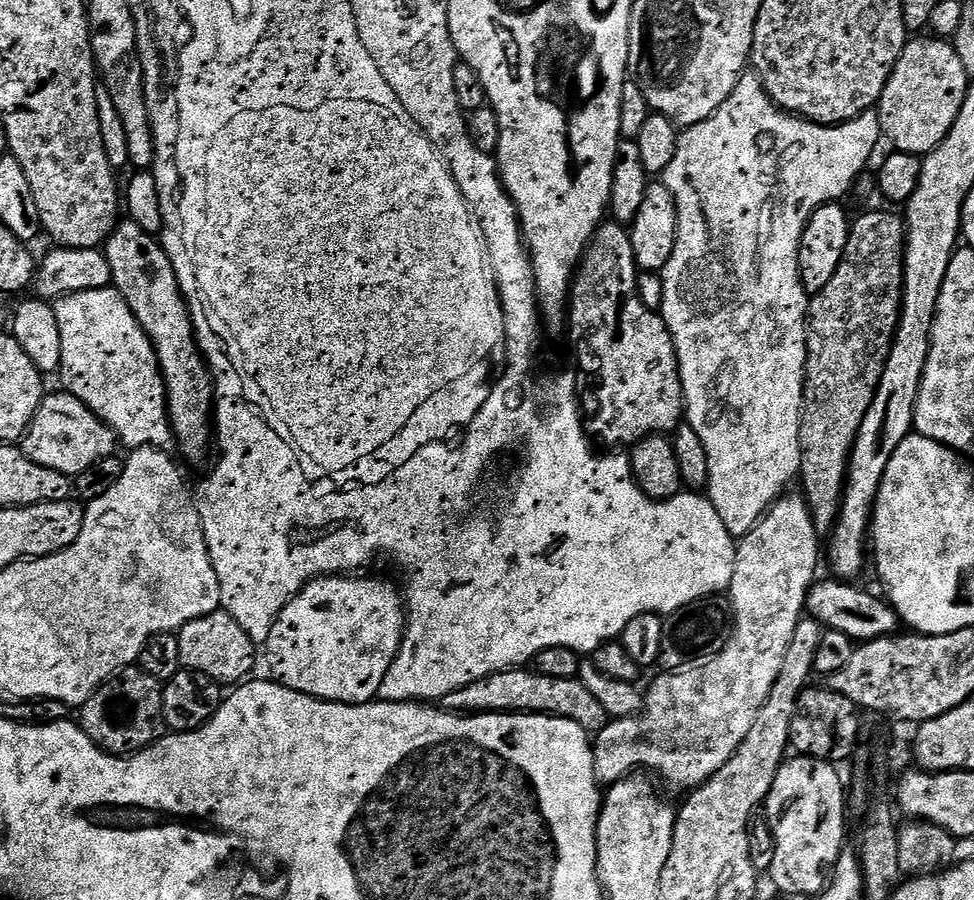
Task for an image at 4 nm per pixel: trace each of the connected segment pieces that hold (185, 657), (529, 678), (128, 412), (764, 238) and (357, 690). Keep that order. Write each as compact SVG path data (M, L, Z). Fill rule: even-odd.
M223 610L211 612L202 618L194 618L194 622L182 626L178 630L178 650L182 653L182 665L187 671L206 674L221 686L236 686L247 681L253 675L252 667L256 664L258 652L250 634L246 634L246 630L242 630L242 626L238 626L238 622L234 622L234 618L230 618L230 614Z
M524 666L508 668L505 672L490 674L478 682L470 682L462 690L454 690L444 697L443 707L457 714L479 714L481 712L514 712L517 714L547 714L561 716L578 722L589 734L601 732L610 723L608 711L586 690L580 679L548 677Z
M115 287L103 288L102 290L86 290L85 292L75 292L74 295L67 297L68 312L61 311L60 317L60 333L62 334L62 361L66 362L66 372L68 368L68 377L65 378L63 387L74 398L78 398L86 405L90 411L107 424L113 432L116 433L116 439L121 445L125 444L125 449L134 448L159 448L167 449L173 443L172 425L168 423L168 397L164 390L164 376L160 372L160 363L156 357L155 350L152 349L152 340L142 330L142 326L134 318L134 314L130 310L130 306L125 302L123 296L116 291Z
M755 74L745 75L738 86L722 102L722 106L708 120L683 129L679 133L678 150L674 150L674 162L666 166L662 183L670 190L676 203L676 241L674 254L666 262L662 273L662 306L658 309L664 317L664 325L670 330L676 343L676 357L680 363L680 381L684 387L684 407L686 422L702 438L702 446L708 459L708 482L706 495L711 500L722 526L733 536L745 536L763 518L765 512L789 491L788 488L800 474L800 414L804 410L804 367L808 353L808 306L809 293L804 290L798 270L798 250L800 239L806 230L808 220L824 204L843 201L844 195L852 188L856 175L868 164L868 159L882 144L879 111L869 110L858 118L844 124L829 126L814 124L791 112L785 112L768 97L764 82Z
M368 574L317 576L278 614L266 645L268 664L272 667L273 674L271 673L271 675L274 677L275 683L282 684L285 688L295 692L305 692L307 696L313 696L315 700L326 700L329 704L366 704L377 699L382 682L388 677L390 666L396 661L396 655L400 652L400 644L404 641L406 600L397 585L396 589L388 580L371 580L370 577L364 575Z

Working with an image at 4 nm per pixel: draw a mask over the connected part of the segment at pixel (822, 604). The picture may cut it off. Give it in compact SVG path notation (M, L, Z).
M839 578L817 579L808 592L807 611L811 619L820 621L825 629L846 634L854 642L877 640L883 636L895 636L901 631L902 621L895 608L887 599L879 600L868 592L863 592L852 582Z

